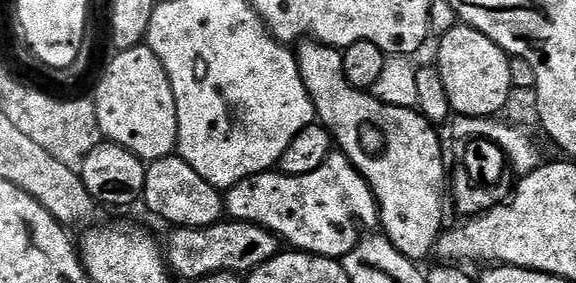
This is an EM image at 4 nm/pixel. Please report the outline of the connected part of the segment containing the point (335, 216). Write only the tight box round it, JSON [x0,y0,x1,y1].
[225,150,379,258]

